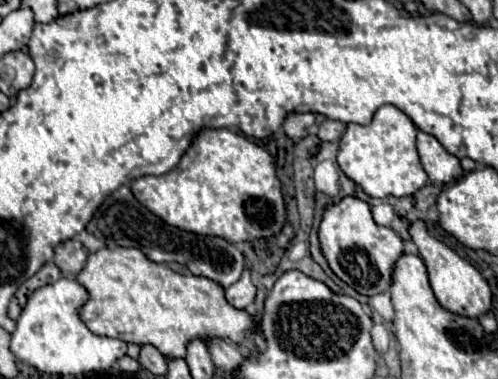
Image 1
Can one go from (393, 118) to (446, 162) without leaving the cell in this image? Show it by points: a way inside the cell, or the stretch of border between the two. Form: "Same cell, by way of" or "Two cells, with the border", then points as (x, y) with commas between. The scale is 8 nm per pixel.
Two cells, with the border (419, 130), (417, 134), (417, 150), (420, 156), (420, 161), (424, 166), (424, 171), (426, 171), (426, 173), (428, 174), (429, 182)

